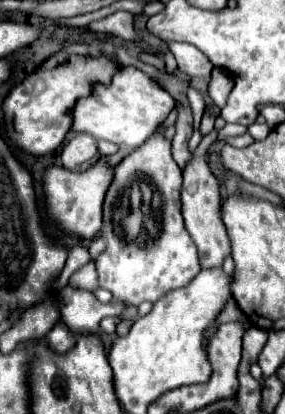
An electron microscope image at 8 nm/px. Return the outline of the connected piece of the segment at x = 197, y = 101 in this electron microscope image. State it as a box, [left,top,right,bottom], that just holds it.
[188,90,204,129]

